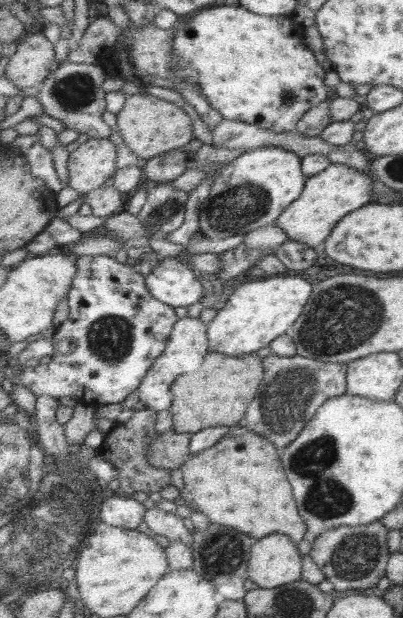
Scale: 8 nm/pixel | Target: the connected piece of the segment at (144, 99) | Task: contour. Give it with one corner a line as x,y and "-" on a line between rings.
147,94
128,96
124,109
118,114
118,131
131,151
146,160
184,149
192,139
196,139
192,117
183,107

